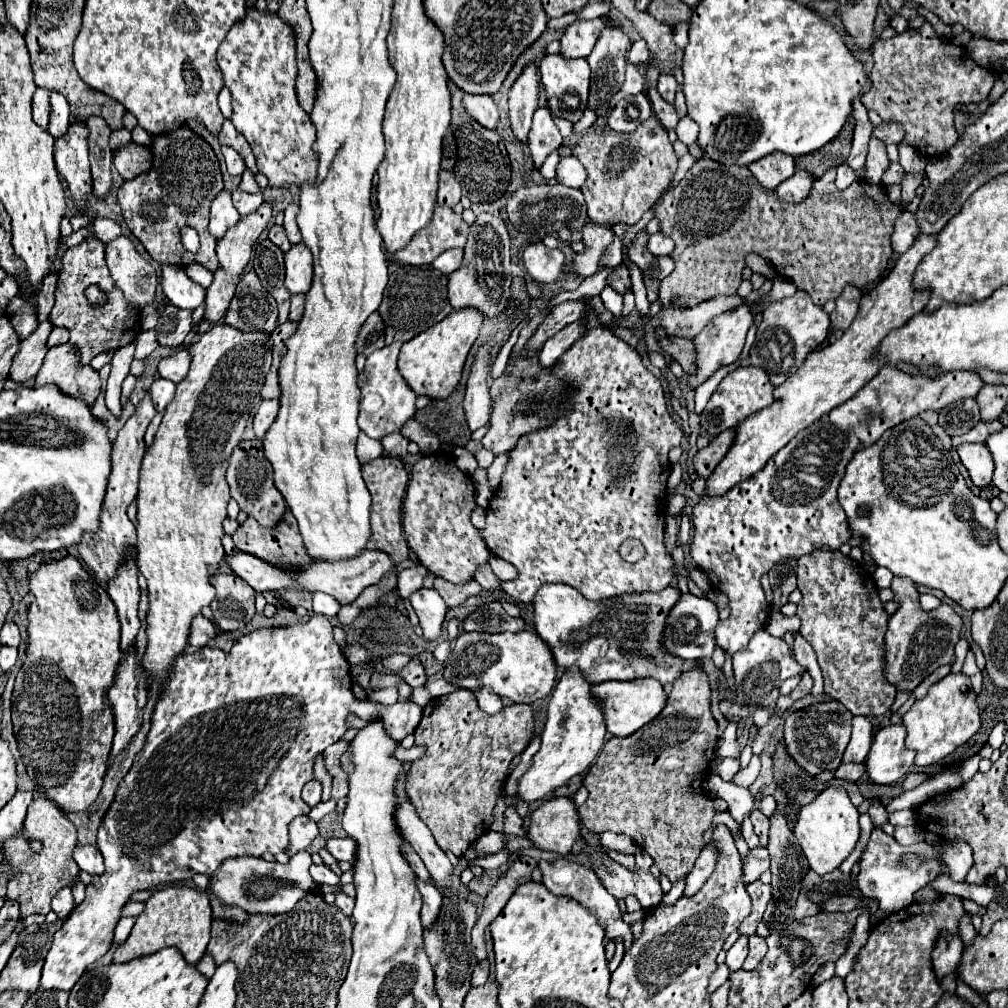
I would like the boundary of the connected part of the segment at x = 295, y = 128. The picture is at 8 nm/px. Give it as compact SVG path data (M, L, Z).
M250 8L242 20L238 20L224 42L218 48L218 66L224 76L224 84L232 92L232 124L236 130L250 142L252 152L256 156L258 172L262 172L270 186L286 188L298 184L314 182L318 172L318 158L314 156L312 144L316 140L316 128L310 120L310 114L298 104L296 98L296 40L294 30L276 14L276 12L260 12L258 8Z

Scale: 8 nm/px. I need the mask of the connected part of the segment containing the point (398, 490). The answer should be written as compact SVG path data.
M380 456L370 464L362 466L362 476L366 478L366 486L372 494L372 538L366 548L370 550L384 550L394 556L394 562L400 564L408 558L408 544L402 532L402 500L406 496L408 474L400 458Z

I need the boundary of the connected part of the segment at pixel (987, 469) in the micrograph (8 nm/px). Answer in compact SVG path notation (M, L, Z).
M962 444L958 448L958 456L960 456L962 464L966 466L966 470L970 472L974 486L986 488L992 484L994 460L992 460L986 444Z

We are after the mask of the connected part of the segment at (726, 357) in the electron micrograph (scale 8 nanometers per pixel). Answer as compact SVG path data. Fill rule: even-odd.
M740 306L736 310L730 310L730 312L724 312L720 316L716 316L696 338L694 338L694 344L696 344L696 352L698 352L698 358L696 358L696 364L698 364L698 372L690 376L690 386L700 386L706 378L712 376L714 370L718 370L720 366L724 364L732 364L740 352L742 352L742 346L744 346L744 338L746 338L746 332L748 328L752 326L752 312L748 306Z

